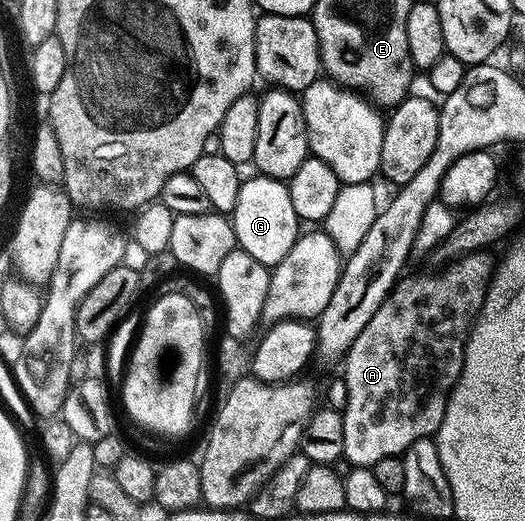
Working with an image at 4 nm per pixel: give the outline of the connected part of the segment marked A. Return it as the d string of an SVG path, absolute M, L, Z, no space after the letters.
M488 250L469 252L463 259L453 261L437 276L400 278L392 291L378 306L370 322L366 323L343 357L342 377L348 391L348 402L342 409L343 459L357 468L371 468L382 458L403 457L404 451L419 440L435 437L446 414L448 393L458 382L464 365L464 351L468 333L472 331L480 308L494 275L493 253Z

